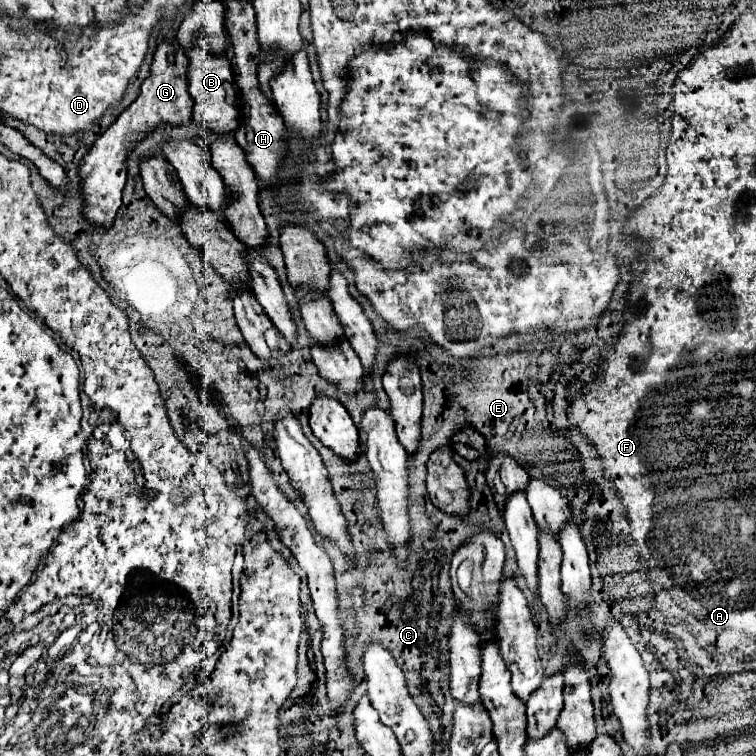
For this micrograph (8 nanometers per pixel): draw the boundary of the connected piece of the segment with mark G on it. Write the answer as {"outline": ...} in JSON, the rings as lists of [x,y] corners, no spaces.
{"outline":[[[160,42],[158,50],[154,54],[152,72],[142,82],[140,96],[136,102],[124,110],[118,120],[96,140],[96,144],[90,148],[90,152],[80,162],[80,176],[84,180],[84,216],[100,226],[110,228],[114,222],[114,216],[122,204],[122,188],[126,184],[126,158],[130,152],[142,142],[150,132],[154,132],[160,124],[172,124],[172,126],[186,126],[192,120],[194,114],[194,100],[188,92],[188,58],[186,52],[174,42]]]}

